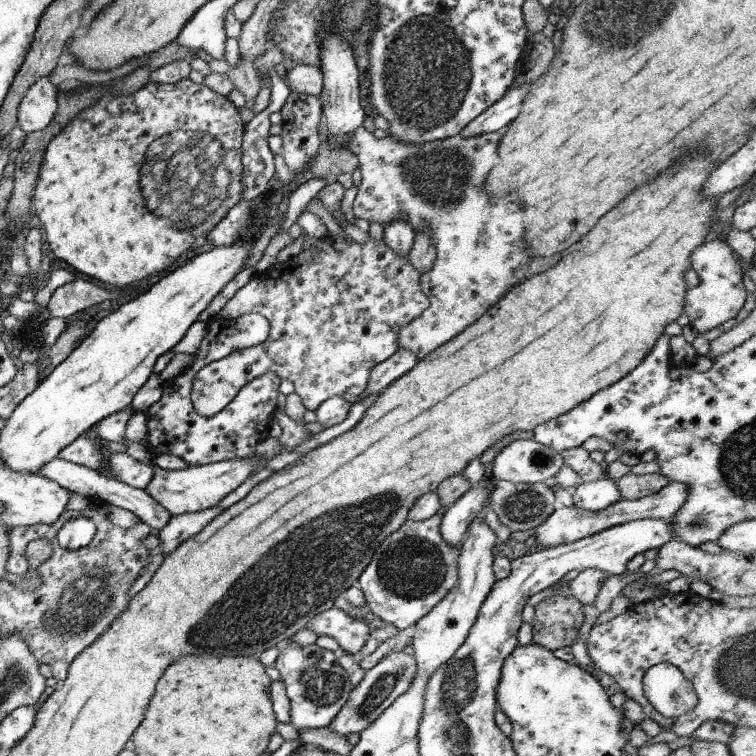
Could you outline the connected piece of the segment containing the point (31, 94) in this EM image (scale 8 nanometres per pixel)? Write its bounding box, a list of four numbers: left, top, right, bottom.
[16,77,57,134]

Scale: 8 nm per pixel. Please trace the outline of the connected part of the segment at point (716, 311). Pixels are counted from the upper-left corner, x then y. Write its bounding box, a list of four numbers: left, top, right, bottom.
[683,237,746,333]

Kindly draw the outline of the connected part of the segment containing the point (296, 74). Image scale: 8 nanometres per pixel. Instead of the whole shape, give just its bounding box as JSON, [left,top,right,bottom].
[282,65,323,96]

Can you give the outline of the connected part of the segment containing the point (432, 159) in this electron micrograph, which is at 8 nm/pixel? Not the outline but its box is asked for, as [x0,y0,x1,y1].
[344,126,563,360]

